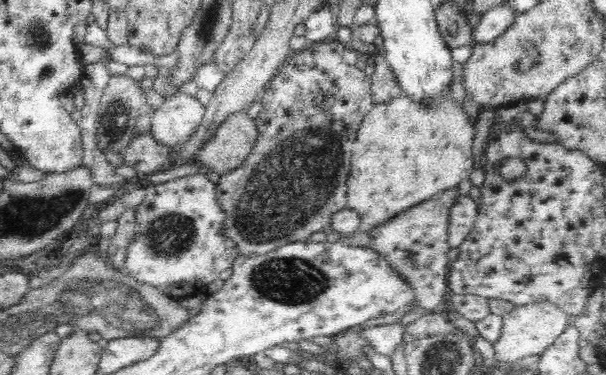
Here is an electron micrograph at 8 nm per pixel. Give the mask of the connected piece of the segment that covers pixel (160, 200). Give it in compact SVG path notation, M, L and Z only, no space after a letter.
M205 174L182 176L157 185L145 184L145 195L136 214L139 224L129 246L120 254L120 260L128 275L158 288L166 295L180 298L194 294L232 267L239 256L237 245L227 236L227 214L218 201L217 184Z

